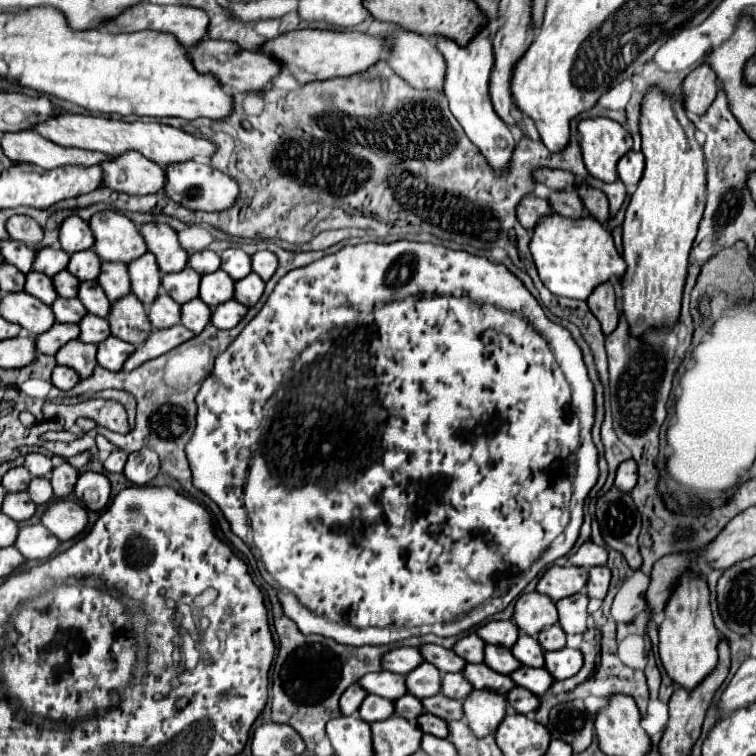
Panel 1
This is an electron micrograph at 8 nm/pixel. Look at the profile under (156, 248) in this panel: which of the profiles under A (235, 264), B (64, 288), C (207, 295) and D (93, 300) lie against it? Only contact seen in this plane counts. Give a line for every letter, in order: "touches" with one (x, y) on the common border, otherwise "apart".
A: apart
B: apart
C: apart
D: apart

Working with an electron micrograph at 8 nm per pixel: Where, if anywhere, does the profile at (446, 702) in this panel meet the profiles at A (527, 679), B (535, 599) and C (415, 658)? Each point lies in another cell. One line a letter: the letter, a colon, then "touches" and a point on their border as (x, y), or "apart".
A: apart
B: apart
C: apart

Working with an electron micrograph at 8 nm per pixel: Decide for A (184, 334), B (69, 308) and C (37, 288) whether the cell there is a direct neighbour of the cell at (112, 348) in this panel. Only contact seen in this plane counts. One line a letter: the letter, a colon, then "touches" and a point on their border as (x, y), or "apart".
A: touches (128, 357)
B: apart
C: apart

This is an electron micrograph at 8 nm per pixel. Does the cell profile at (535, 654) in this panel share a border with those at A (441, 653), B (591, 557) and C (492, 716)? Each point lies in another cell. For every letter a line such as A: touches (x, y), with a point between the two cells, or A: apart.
A: apart
B: apart
C: apart

